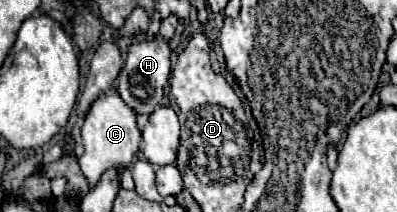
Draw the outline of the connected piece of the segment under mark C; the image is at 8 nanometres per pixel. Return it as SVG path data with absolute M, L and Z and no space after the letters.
M119 93L101 95L91 105L91 109L85 117L81 135L83 135L85 153L79 157L79 167L81 167L81 171L83 171L91 189L93 189L93 185L97 185L97 181L101 179L101 175L107 169L111 169L111 167L121 167L121 169L131 167L133 161L135 161L135 155L139 151L139 141L141 141L141 133L137 129L137 117L123 103Z

